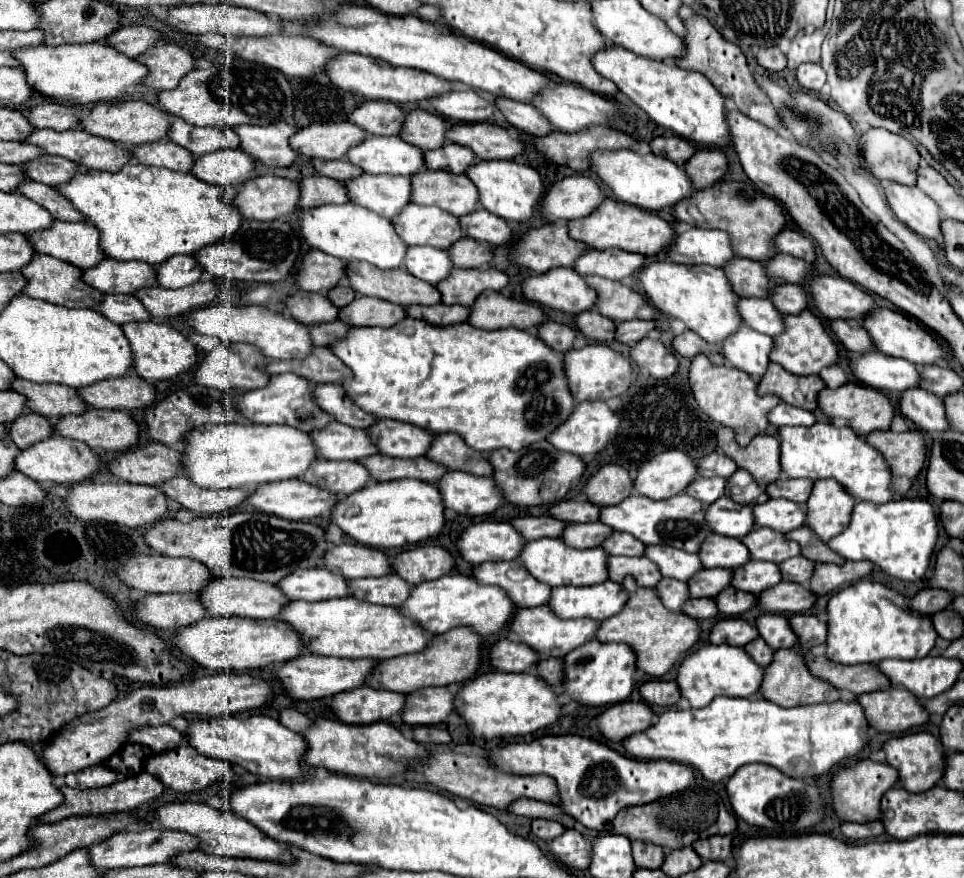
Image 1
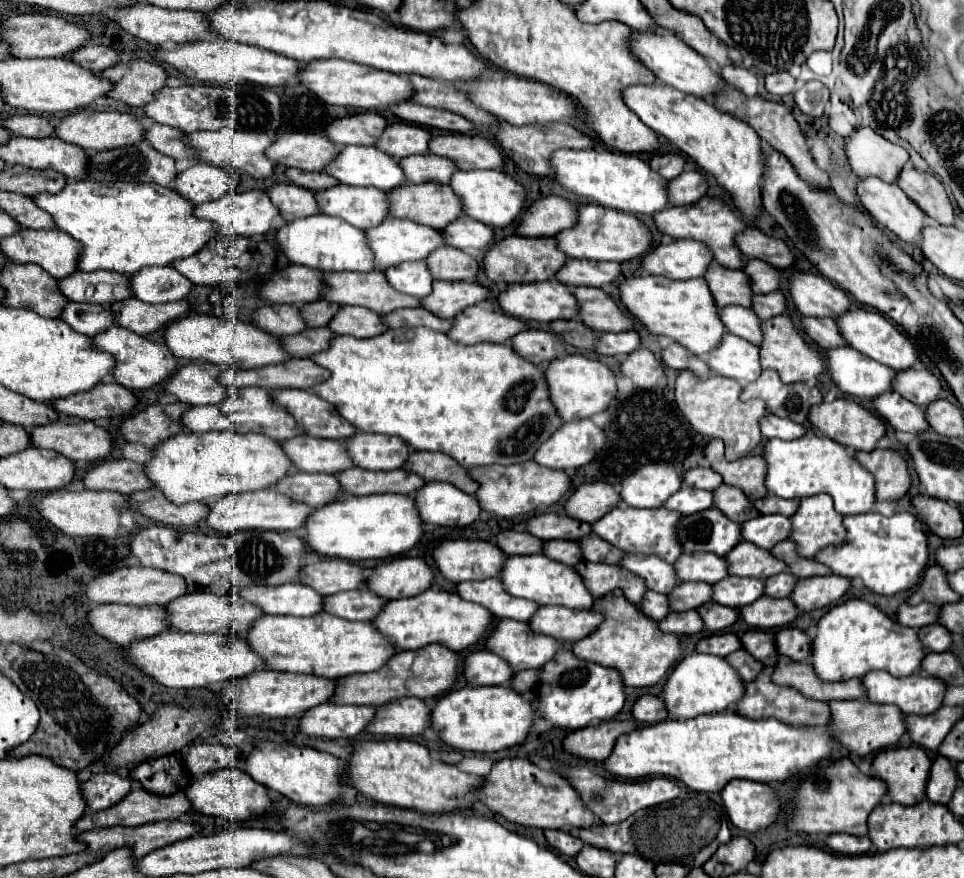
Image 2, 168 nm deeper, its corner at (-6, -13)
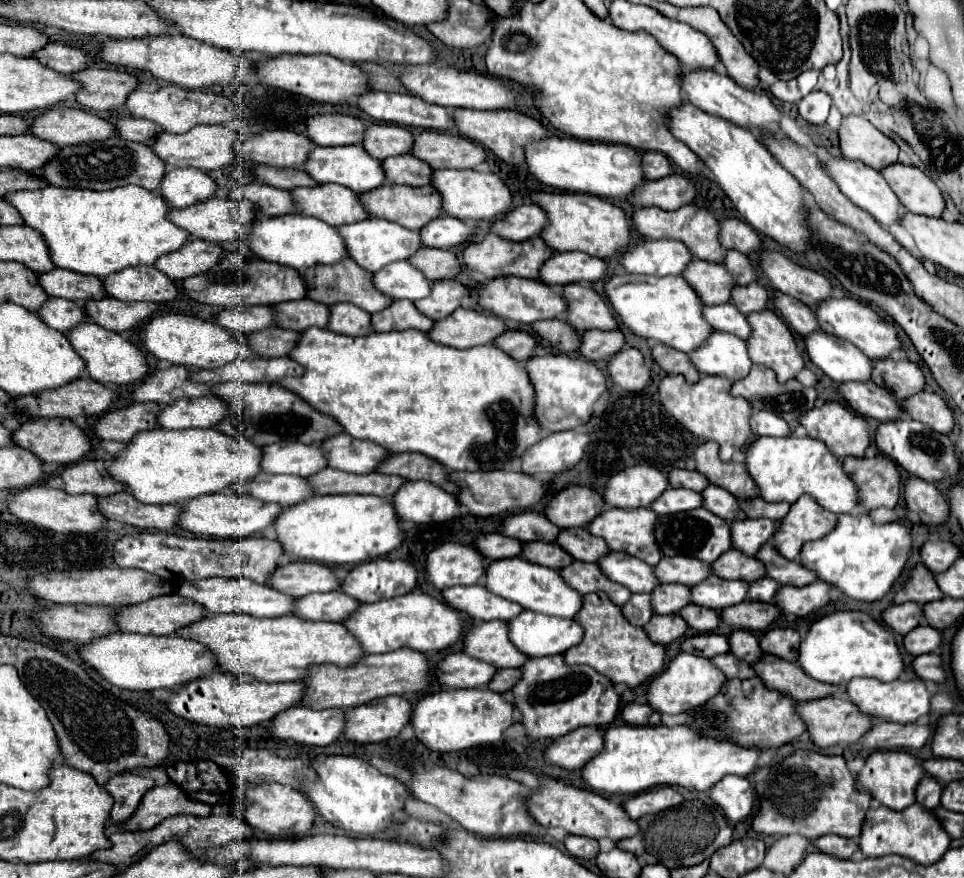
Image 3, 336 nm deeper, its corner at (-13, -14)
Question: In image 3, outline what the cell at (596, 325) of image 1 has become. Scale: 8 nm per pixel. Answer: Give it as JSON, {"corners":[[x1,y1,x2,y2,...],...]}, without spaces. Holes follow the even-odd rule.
{"corners":[[564,319,536,321,532,323,532,329,540,339,546,339,554,349,562,353,574,353,580,345,580,333,574,331]]}

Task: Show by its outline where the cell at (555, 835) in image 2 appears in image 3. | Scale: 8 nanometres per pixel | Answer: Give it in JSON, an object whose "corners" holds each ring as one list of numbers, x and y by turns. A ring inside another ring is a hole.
{"corners":[[568,835,568,837,564,839,564,845,566,845,568,853,570,853,572,857,578,857,578,859,596,859,596,855,600,853,598,841,596,841,596,839,590,839,590,837]]}

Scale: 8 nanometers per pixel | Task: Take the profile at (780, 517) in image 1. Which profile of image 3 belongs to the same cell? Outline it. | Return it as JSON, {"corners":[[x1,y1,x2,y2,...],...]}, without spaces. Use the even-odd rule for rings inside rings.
{"corners":[[742,519,730,525,732,525,732,547,744,551,744,555,756,555,760,545,770,541,780,523,772,519]]}

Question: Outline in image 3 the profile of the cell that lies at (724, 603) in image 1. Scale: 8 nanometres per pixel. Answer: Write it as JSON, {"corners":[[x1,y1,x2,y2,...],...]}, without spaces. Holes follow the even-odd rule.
{"corners":[[688,605,684,607,684,611,678,611,680,617,688,623,688,627,692,627,698,633,708,633,714,631,720,625,720,615,718,611,706,609,706,607,696,607,696,605]]}

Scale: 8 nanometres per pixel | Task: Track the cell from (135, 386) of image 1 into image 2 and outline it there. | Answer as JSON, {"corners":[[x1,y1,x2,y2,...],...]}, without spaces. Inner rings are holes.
{"corners":[[117,382,97,384,87,394,73,394,69,398,53,402,55,410,59,410,61,414,77,416,83,420,123,416,133,412,137,404,139,404,137,396]]}

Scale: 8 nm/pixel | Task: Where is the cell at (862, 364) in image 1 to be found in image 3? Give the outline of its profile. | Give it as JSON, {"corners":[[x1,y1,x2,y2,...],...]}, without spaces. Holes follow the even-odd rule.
{"corners":[[812,331,804,337,804,347,810,361,836,383,868,381,872,375,872,361,846,339,836,339,826,331]]}

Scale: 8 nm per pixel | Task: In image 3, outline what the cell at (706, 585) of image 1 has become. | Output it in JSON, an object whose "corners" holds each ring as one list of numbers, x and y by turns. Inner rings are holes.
{"corners":[[656,585,652,595,652,611,656,615,674,615,690,603,690,587,686,585]]}

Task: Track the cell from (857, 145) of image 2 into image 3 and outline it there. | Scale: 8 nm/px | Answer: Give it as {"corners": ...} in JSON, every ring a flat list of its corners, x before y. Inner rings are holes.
{"corners":[[858,115,842,117,838,127,840,149,846,159,858,159,872,169,884,169,898,161,898,145,880,133,868,119]]}

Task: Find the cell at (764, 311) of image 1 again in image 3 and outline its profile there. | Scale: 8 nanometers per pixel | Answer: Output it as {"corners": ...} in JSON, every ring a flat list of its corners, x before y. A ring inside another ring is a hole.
{"corners":[[722,303,716,307,704,305,702,315,714,331,732,333,740,339,746,339,750,335,750,325,748,325,746,317,732,303]]}

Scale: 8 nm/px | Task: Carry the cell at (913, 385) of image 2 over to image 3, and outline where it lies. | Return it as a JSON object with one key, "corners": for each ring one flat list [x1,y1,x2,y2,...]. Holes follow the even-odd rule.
{"corners":[[878,359,874,361,874,375,882,375,884,385,898,397,910,397,924,387,924,375,920,367,908,359]]}

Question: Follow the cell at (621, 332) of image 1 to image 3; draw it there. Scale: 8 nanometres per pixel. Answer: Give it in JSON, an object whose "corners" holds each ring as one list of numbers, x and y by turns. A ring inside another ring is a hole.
{"corners":[[618,329,612,331,584,331,578,353,584,359,600,361,608,359,624,347,624,335]]}

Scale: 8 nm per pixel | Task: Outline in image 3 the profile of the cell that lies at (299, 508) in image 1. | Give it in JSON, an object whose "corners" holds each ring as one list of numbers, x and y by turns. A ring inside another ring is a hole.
{"corners":[[212,493,212,495,202,495,200,499,190,499,188,503,180,505,182,513,176,525,184,531,190,531,200,537,216,537,216,539,240,539,240,537,250,537,264,527,272,525,278,513,282,511,280,505,276,503,264,503,252,497,242,497,236,493]]}

